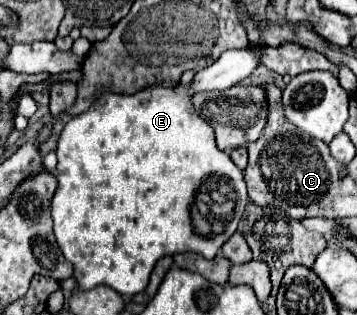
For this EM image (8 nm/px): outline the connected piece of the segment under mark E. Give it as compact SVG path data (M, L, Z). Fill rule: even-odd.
M249 47L237 49L237 51L225 51L213 65L195 73L195 79L187 85L185 83L177 83L169 87L155 85L155 87L145 87L141 91L135 91L131 95L101 91L85 113L67 121L57 143L59 187L51 201L51 217L55 221L53 229L55 229L57 243L65 259L71 261L75 267L75 279L79 283L79 289L89 291L97 285L107 285L119 295L141 293L147 287L153 265L163 255L197 251L205 259L209 259L209 257L215 257L221 245L237 231L237 225L243 217L243 211L249 199L243 171L231 161L227 153L217 149L213 127L209 127L195 113L193 105L189 105L189 99L197 91L227 89L237 85L247 75L251 75L251 71L259 65L255 57L257 57L257 49L251 51ZM203 187L209 187L209 189L217 187L217 201L213 199L213 193L209 193L209 189L203 189Z

